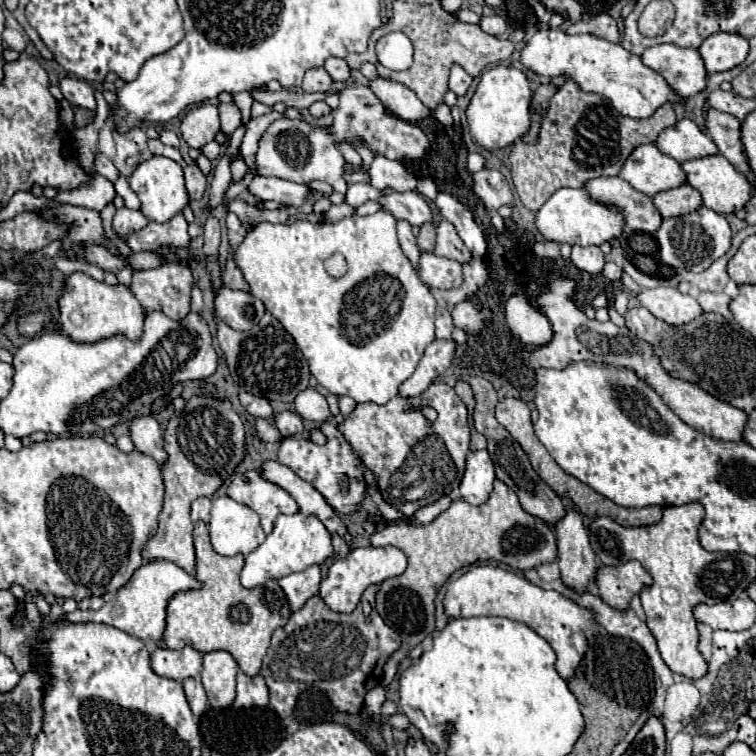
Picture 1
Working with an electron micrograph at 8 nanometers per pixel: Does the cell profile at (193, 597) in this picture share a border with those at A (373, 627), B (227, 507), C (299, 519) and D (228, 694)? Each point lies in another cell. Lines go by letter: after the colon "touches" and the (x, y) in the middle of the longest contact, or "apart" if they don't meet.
A: touches (270, 641)
B: touches (216, 550)
C: touches (255, 586)
D: touches (226, 652)

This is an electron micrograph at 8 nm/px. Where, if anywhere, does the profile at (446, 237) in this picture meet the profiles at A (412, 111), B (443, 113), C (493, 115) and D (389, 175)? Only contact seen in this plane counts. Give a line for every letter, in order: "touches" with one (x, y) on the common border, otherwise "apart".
A: apart
B: apart
C: apart
D: apart

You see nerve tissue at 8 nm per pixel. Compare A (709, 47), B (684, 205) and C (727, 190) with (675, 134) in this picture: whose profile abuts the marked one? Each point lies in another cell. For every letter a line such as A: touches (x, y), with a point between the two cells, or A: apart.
A: apart
B: apart
C: touches (699, 157)

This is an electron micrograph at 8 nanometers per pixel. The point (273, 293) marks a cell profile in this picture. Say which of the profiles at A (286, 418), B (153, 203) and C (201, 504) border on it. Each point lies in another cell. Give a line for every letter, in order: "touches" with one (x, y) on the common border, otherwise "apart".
A: apart
B: apart
C: apart

